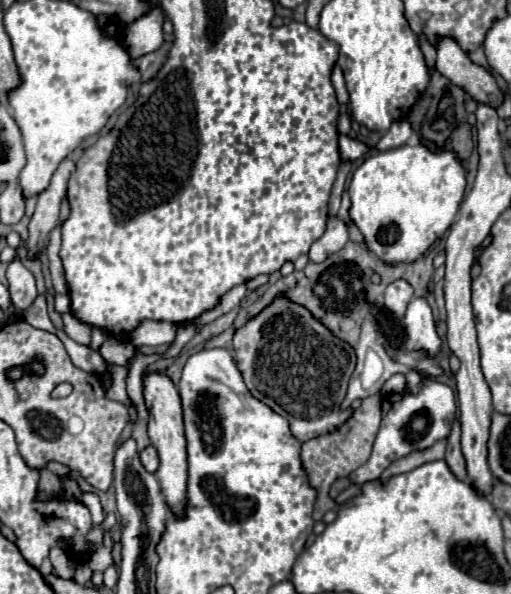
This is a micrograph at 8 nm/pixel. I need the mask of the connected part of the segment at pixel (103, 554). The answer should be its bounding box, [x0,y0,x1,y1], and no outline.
[87,531,114,572]

